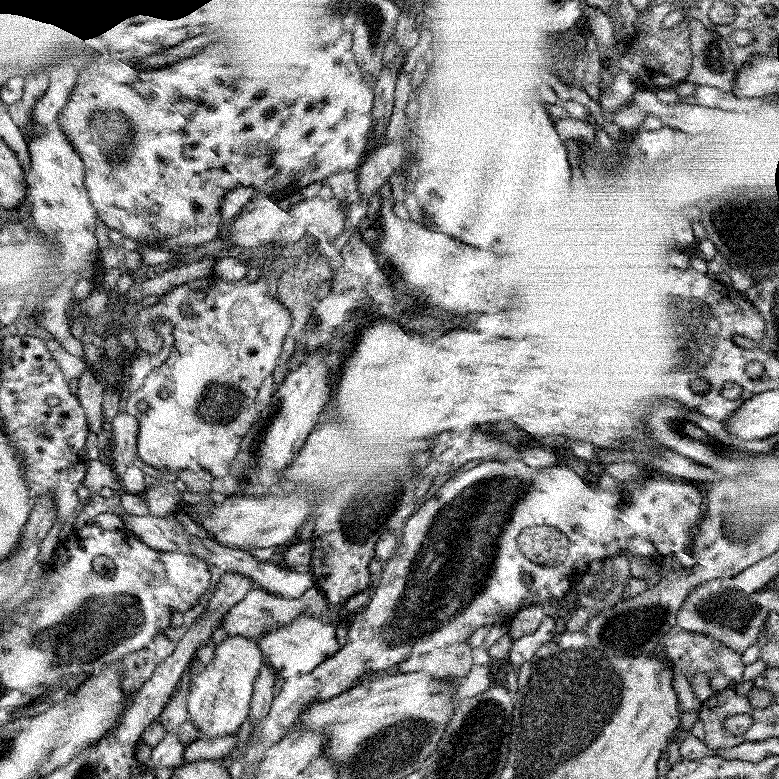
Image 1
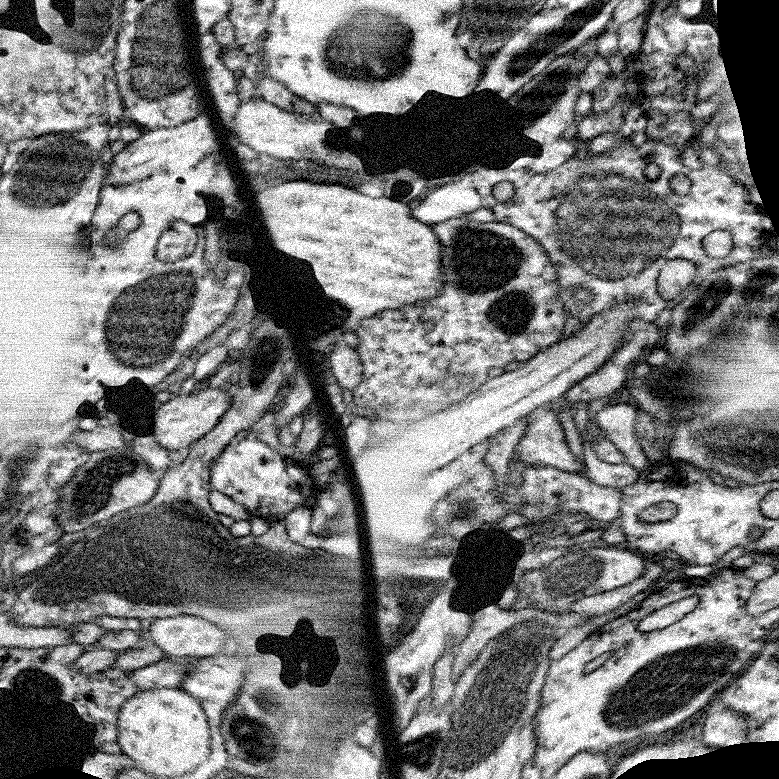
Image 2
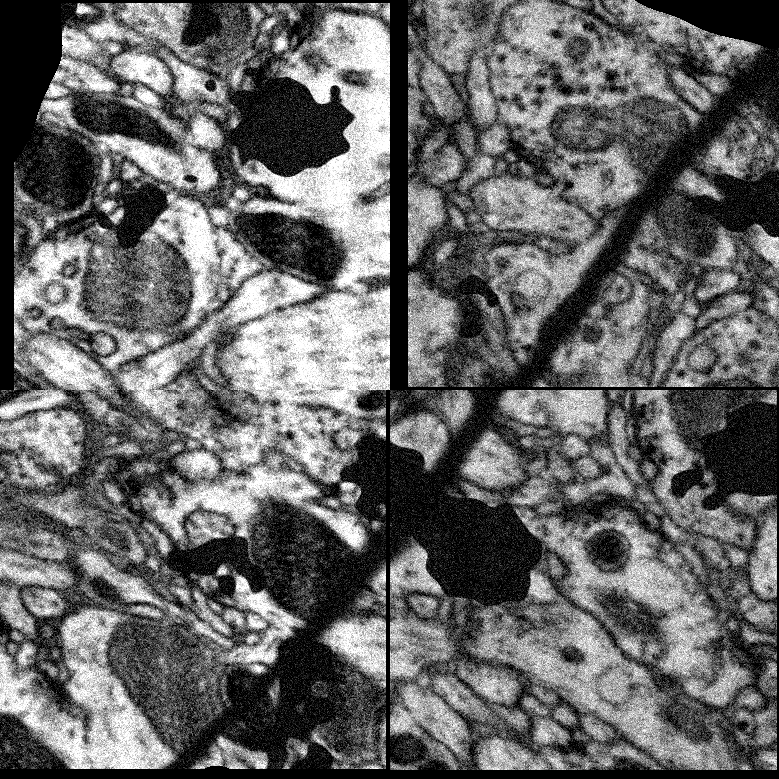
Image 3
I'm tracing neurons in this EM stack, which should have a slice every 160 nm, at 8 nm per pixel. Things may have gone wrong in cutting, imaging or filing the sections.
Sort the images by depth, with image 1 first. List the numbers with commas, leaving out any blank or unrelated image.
1, 3, 2

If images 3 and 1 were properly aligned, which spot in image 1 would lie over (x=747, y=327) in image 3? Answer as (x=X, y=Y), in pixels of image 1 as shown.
(x=13, y=359)

